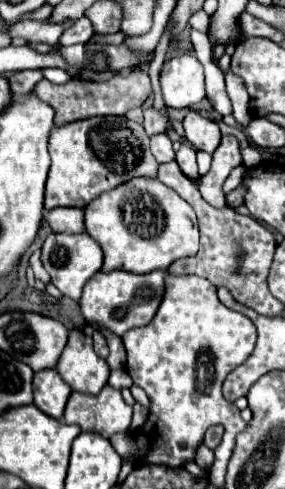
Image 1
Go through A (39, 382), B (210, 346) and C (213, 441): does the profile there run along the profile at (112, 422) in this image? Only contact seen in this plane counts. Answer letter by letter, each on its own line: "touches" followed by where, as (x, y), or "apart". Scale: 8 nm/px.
A: touches (66, 404)
B: touches (118, 433)
C: apart

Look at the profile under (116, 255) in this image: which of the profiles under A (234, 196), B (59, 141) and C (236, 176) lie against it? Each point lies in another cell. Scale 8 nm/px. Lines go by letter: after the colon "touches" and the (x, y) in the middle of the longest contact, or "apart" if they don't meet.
A: apart
B: touches (119, 185)
C: apart

